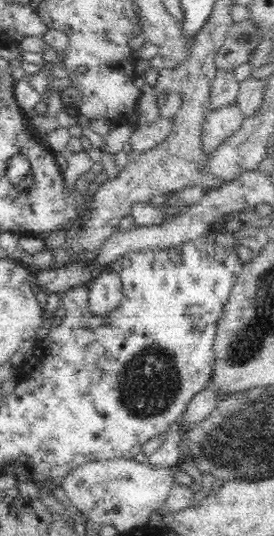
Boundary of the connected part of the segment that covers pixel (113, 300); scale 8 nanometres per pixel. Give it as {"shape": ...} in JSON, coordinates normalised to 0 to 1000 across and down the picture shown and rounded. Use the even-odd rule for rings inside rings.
{"shape":[[[372,506],[328,526],[325,576],[358,590],[387,590],[431,575],[449,554],[449,532],[431,513]]]}

